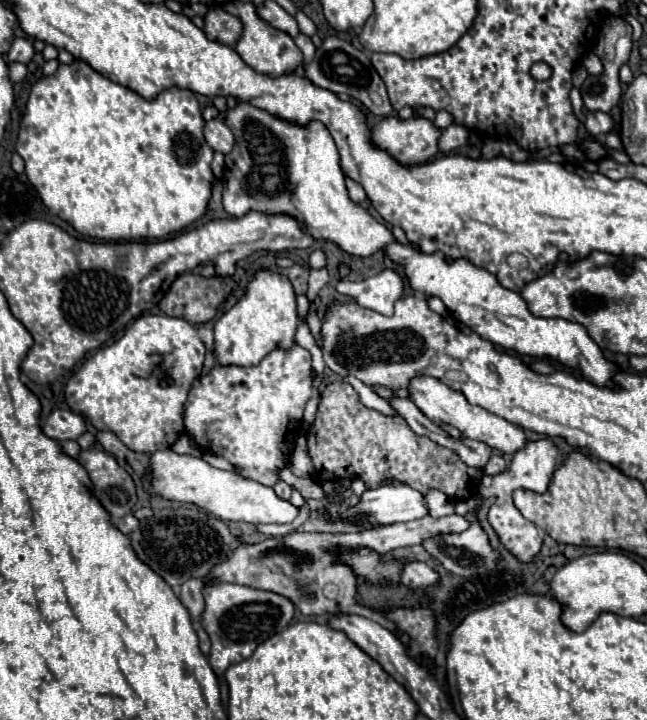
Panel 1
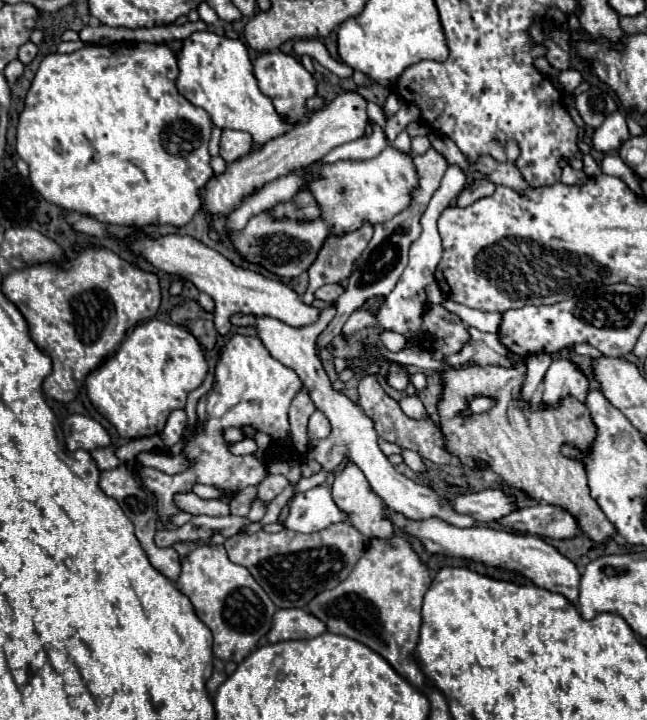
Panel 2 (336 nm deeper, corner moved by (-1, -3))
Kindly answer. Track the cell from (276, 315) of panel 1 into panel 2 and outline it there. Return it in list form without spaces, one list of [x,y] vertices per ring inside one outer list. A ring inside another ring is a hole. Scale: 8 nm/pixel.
[[[233,335],[215,365],[215,383],[213,389],[203,395],[197,403],[197,427],[189,435],[183,435],[183,451],[181,455],[191,461],[187,471],[177,475],[167,475],[163,471],[141,467],[139,477],[141,483],[157,497],[157,513],[163,523],[171,521],[175,513],[181,509],[175,505],[173,497],[177,493],[191,493],[195,483],[213,485],[219,491],[239,493],[249,485],[259,485],[269,475],[269,461],[291,455],[291,445],[285,443],[289,435],[287,409],[291,399],[303,389],[303,381],[297,377],[293,369],[287,369],[283,363],[275,361],[259,337],[243,337]],[[229,427],[253,427],[255,431],[267,433],[273,439],[273,447],[261,459],[255,455],[233,455],[229,451],[229,441],[225,441],[223,433]]]

